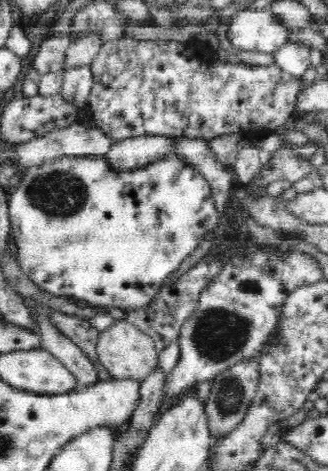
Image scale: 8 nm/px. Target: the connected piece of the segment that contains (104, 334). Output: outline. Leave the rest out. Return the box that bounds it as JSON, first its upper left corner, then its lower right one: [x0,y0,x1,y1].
[96,318,159,383]

